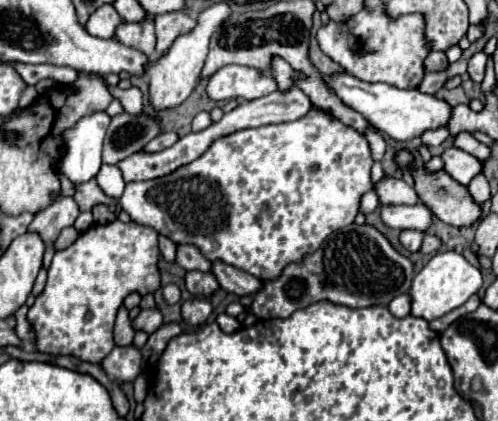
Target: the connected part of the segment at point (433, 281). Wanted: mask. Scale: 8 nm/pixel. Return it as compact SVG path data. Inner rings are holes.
M438 252L416 276L412 282L412 316L422 316L424 320L440 318L454 308L462 306L472 294L482 288L482 274L458 252Z

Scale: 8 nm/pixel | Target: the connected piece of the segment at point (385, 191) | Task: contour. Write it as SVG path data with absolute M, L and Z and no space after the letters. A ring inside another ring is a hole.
M384 176L376 186L374 186L378 198L382 204L416 204L418 196L416 190L410 188L404 180L400 178L390 178Z

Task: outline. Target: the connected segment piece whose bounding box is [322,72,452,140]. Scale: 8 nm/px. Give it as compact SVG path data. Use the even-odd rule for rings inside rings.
M334 72L334 74L322 74L322 82L352 110L362 114L368 124L378 128L380 132L388 134L394 140L400 138L416 138L424 130L446 126L452 108L444 102L438 100L436 96L422 94L420 90L400 90L396 86L384 84L384 82L364 82L348 72Z

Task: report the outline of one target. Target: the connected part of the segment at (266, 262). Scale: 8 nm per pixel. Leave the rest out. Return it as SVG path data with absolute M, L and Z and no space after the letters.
M312 110L294 122L246 128L218 138L198 160L164 178L128 182L118 204L134 222L154 228L174 244L194 244L210 262L222 260L260 280L270 280L278 278L286 264L316 252L334 230L354 222L360 196L372 190L372 162L370 146L360 132Z

